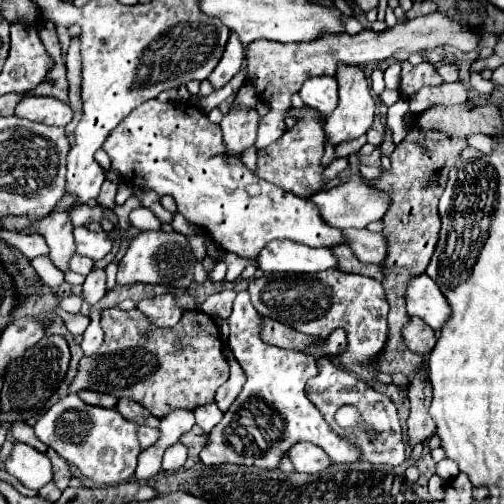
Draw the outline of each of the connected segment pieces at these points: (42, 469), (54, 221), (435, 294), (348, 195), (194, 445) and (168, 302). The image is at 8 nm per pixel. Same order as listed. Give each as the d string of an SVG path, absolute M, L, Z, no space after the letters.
M15 443L13 451L5 459L5 467L29 489L41 489L53 479L49 457L25 443Z
M67 191L63 193L63 201L59 201L55 205L55 211L51 215L47 215L45 219L37 221L33 227L21 231L21 233L39 233L45 237L51 253L51 261L61 269L61 271L69 271L69 259L75 253L75 241L73 241L73 225L71 219L67 219L67 211L75 207L75 199L71 199L71 195L67 195Z
M419 275L407 283L407 313L421 317L435 331L451 317L451 307L443 297L441 289L429 275Z
M359 169L351 171L351 177L345 183L339 183L329 191L315 193L311 197L311 201L319 207L319 213L325 219L325 223L331 227L337 227L337 229L349 229L349 227L363 229L369 223L383 219L383 215L387 213L387 207L391 203L391 199L387 199L387 195L383 195L383 191L371 187L367 181L361 179Z
M189 431L187 435L183 435L181 437L181 441L183 443L187 443L187 449L189 449L189 455L191 457L197 457L199 455L199 451L205 447L205 443L207 443L207 435L195 435L193 431Z
M167 293L153 299L143 299L137 309L155 325L155 327L173 327L179 323L183 311L177 301Z

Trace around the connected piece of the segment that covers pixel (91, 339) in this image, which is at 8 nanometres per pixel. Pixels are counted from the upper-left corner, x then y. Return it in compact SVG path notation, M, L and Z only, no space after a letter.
M91 315L91 325L83 333L81 349L85 355L95 355L103 343L103 329L99 327L99 315Z

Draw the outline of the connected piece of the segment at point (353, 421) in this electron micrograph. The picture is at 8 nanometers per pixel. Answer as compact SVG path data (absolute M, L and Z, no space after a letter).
M341 407L339 411L337 411L337 415L335 415L335 421L341 425L341 427L355 427L355 425L359 425L361 421L359 421L359 413L353 409L353 407Z

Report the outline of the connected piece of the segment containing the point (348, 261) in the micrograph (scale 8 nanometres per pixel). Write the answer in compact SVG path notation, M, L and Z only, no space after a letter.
M337 245L331 251L339 259L339 269L341 271L345 271L345 273L359 273L359 275L365 275L365 277L371 277L371 279L379 281L379 265L361 263L347 245Z

